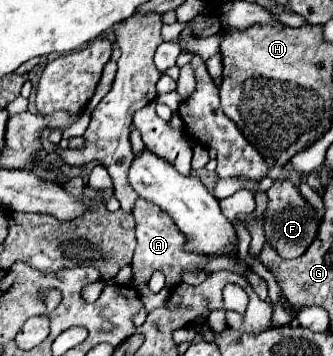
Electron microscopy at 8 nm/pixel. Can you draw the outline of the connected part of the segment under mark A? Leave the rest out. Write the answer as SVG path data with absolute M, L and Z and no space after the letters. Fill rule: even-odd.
M137 198L135 206L133 206L133 216L137 222L137 248L135 248L135 256L131 262L135 286L147 282L151 278L153 270L161 270L167 278L167 288L173 288L173 286L181 284L181 272L199 270L209 260L201 254L185 252L183 250L185 236L179 232L179 228L171 220L171 216L165 210L149 204L145 198Z

